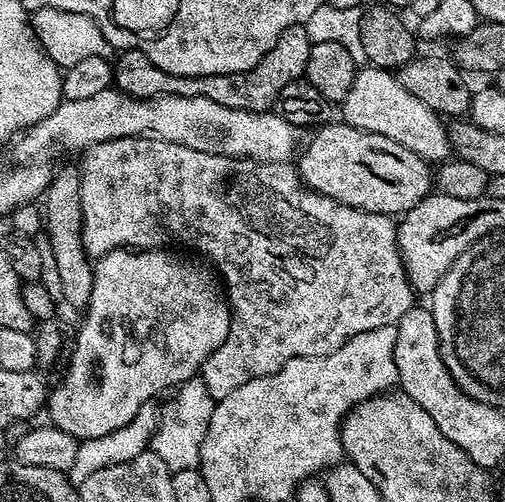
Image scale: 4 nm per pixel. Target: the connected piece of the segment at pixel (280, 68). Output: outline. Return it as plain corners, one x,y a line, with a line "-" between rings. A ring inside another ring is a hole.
302,25
287,29
275,41
275,45
261,58
259,65
250,71
240,71
238,75
213,77
208,80
207,94
211,101
227,105
231,109
243,111
268,111
276,104
279,93
283,93
283,85
291,85
291,81
302,78
307,69
307,57
311,46
308,26

